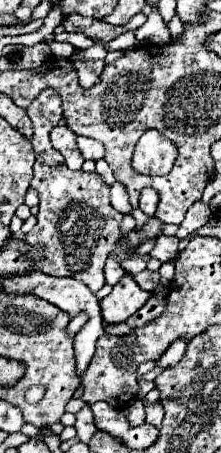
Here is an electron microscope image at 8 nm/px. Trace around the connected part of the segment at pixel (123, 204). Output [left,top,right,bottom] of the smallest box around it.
[110,183,132,215]

